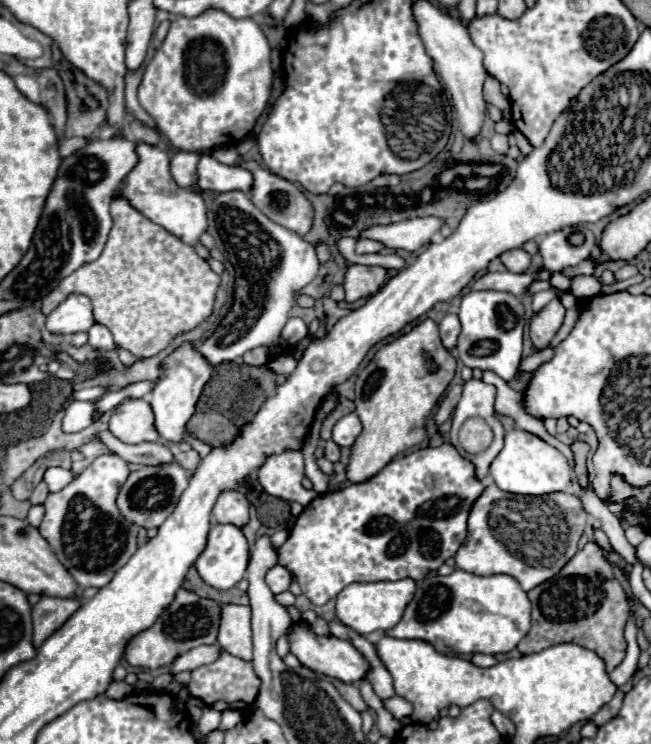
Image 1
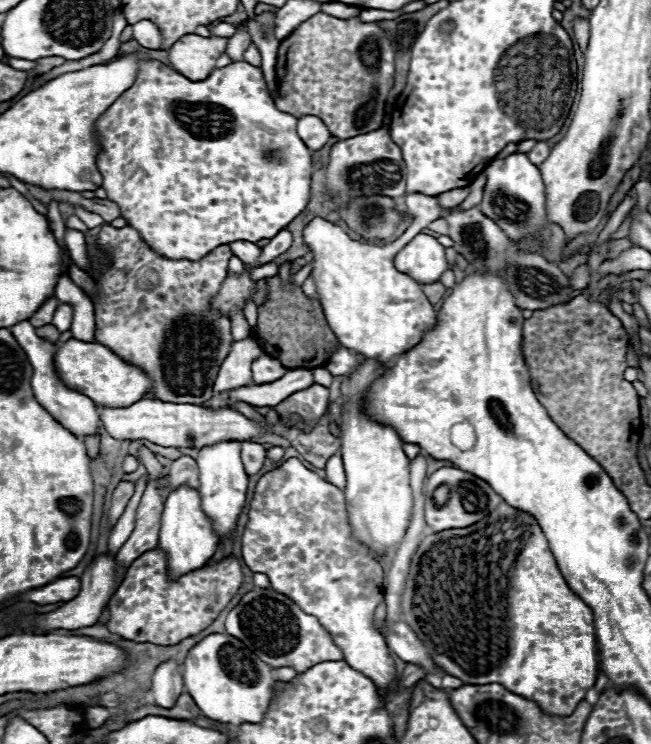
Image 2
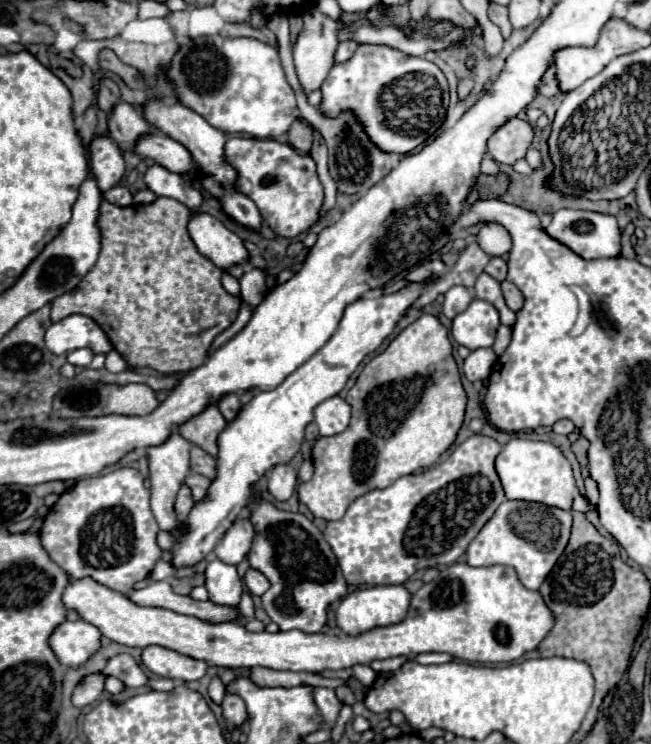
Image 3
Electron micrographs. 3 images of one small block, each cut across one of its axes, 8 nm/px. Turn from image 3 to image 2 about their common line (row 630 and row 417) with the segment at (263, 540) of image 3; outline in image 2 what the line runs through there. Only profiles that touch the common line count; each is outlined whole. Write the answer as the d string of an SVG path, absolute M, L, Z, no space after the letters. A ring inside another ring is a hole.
M314 384L306 390L294 392L286 400L282 400L276 406L276 412L282 418L286 418L290 414L298 414L308 422L310 428L314 428L318 424L320 416L326 414L326 408L328 408L328 388L324 388L320 384Z

